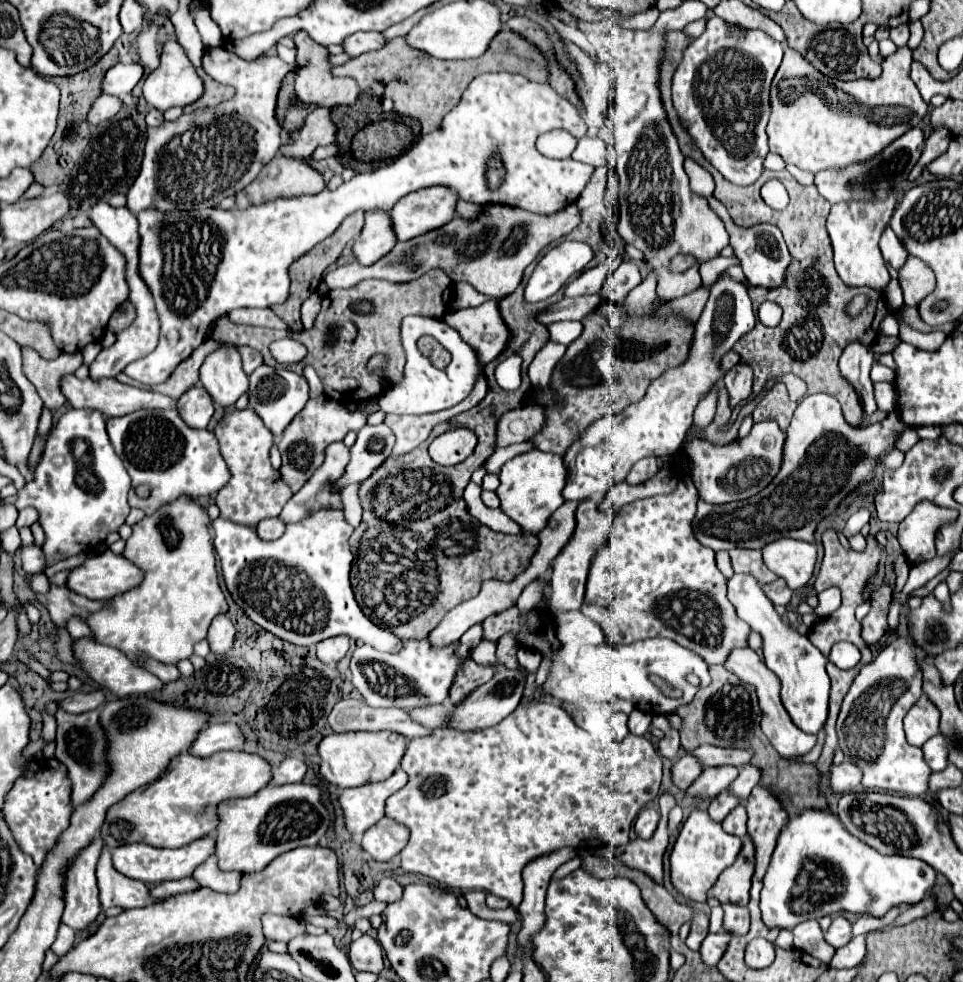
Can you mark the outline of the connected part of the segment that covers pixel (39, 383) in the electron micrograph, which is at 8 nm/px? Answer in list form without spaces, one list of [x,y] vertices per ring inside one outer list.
[[[21,347],[23,373],[35,385],[37,393],[45,401],[47,409],[59,409],[65,405],[65,397],[59,389],[59,379],[67,373],[75,373],[83,363],[79,353],[61,353],[57,359],[47,361],[35,349]]]

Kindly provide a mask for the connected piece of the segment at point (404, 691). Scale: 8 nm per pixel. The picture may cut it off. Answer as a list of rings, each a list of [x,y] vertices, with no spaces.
[[[429,639],[405,641],[403,649],[397,655],[389,655],[389,653],[379,653],[373,647],[361,645],[353,651],[349,661],[353,687],[373,707],[411,709],[421,705],[443,703],[445,697],[449,695],[449,687],[455,679],[455,673],[463,661],[453,655],[455,647],[457,643],[443,649],[433,649],[429,645]]]

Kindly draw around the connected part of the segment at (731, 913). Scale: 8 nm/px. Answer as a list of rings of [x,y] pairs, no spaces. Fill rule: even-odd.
[[[723,905],[725,917],[723,917],[723,931],[733,935],[747,935],[749,931],[749,911],[747,907],[737,905]]]

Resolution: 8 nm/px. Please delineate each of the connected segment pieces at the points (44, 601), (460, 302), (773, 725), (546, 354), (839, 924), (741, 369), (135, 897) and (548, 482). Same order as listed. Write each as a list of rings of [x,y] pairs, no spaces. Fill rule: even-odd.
[[[49,583],[49,591],[45,595],[41,593],[35,593],[39,603],[47,607],[53,623],[57,627],[65,627],[65,621],[73,615],[79,615],[81,619],[87,617],[87,613],[95,613],[97,607],[101,607],[103,603],[101,601],[95,601],[95,599],[87,599],[83,595],[77,595],[73,591],[69,591],[67,587],[59,587],[59,585],[53,585]]]
[[[457,283],[457,285],[455,285],[455,297],[453,297],[453,303],[451,303],[451,311],[483,305],[483,301],[487,301],[487,299],[489,299],[487,295],[481,295],[481,293],[475,291],[471,285],[467,285],[467,283]]]
[[[735,649],[727,663],[725,663],[725,669],[735,673],[739,679],[751,683],[757,691],[757,699],[759,699],[759,707],[761,707],[761,729],[763,733],[769,737],[771,745],[777,749],[777,753],[785,759],[797,759],[797,757],[803,757],[807,755],[815,743],[817,743],[817,737],[815,735],[807,735],[803,731],[799,731],[793,723],[791,723],[791,717],[787,715],[783,703],[781,703],[781,697],[779,697],[779,677],[763,663],[763,659],[753,651],[753,649]]]
[[[547,341],[545,347],[539,349],[539,353],[535,355],[533,363],[529,365],[529,373],[527,373],[533,389],[543,389],[549,385],[553,367],[563,357],[563,353],[565,353],[565,345],[555,343],[555,341]]]
[[[835,917],[829,931],[825,931],[825,939],[827,943],[831,943],[833,947],[843,947],[847,945],[851,939],[853,939],[853,933],[851,933],[851,921],[847,921],[845,917]]]
[[[737,365],[733,369],[729,369],[723,377],[725,389],[729,393],[729,407],[735,409],[735,405],[739,405],[741,401],[751,397],[751,385],[753,385],[753,369],[747,365]]]
[[[103,847],[103,853],[97,865],[97,885],[99,885],[99,899],[103,909],[107,907],[133,909],[133,907],[145,907],[161,901],[149,895],[149,889],[145,883],[129,879],[119,871],[115,871],[115,867],[111,865],[111,853],[107,847]]]
[[[531,449],[523,455],[509,459],[501,467],[499,477],[501,477],[501,485],[497,487],[497,495],[501,499],[501,509],[521,527],[523,533],[537,535],[539,531],[543,531],[543,525],[547,525],[547,519],[565,501],[561,491],[565,487],[567,469],[565,469],[561,455]]]

